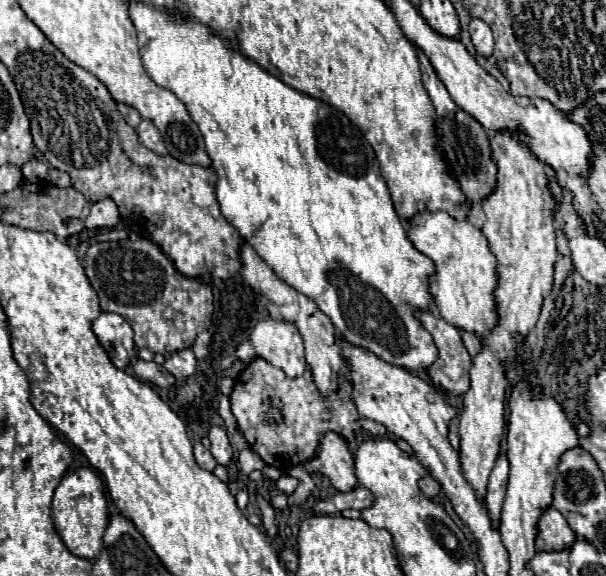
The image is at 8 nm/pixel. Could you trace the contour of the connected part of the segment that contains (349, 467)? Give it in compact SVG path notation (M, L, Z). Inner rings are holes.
M324 432L320 446L314 458L304 462L304 468L312 472L320 472L340 490L348 492L358 486L354 476L354 458L346 444L346 440L336 432Z

